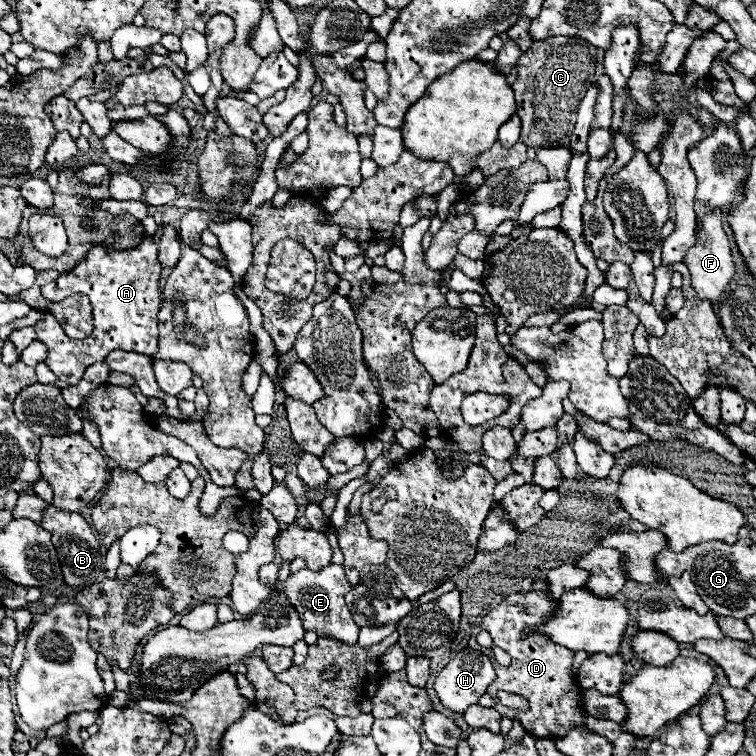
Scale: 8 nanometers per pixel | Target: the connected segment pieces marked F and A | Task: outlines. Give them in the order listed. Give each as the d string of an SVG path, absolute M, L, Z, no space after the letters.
M714 209L712 213L696 219L696 241L694 247L690 247L684 255L684 263L692 275L692 285L698 293L698 297L708 299L712 303L722 301L726 293L730 291L730 279L734 277L734 263L732 263L732 253L728 245L728 237L722 229L722 211Z
M144 237L144 241L126 251L106 251L106 249L90 249L90 253L76 263L74 269L62 273L60 287L68 285L70 291L84 293L90 297L94 307L94 331L90 337L76 341L68 339L60 327L60 323L52 315L44 315L36 325L36 339L48 347L48 355L44 363L50 371L70 385L76 385L86 367L96 361L104 361L110 351L134 351L152 357L158 351L158 309L160 309L160 273L162 267L158 263L158 245L152 237Z

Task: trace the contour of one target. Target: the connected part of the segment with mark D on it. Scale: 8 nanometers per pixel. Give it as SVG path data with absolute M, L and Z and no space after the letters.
M532 591L532 593L516 593L506 597L496 609L492 609L482 623L474 629L468 645L472 649L478 649L476 635L484 629L490 633L492 643L506 653L510 653L512 663L508 667L500 667L494 661L494 671L496 679L488 687L488 695L498 699L498 691L522 695L528 701L528 711L516 711L510 707L504 707L496 703L496 709L510 719L516 719L522 723L522 727L532 735L532 737L548 737L548 739L558 739L564 737L574 725L584 727L584 711L582 711L582 697L580 697L580 687L576 679L570 673L574 653L570 653L566 647L554 645L546 641L544 637L538 637L536 633L528 633L524 637L524 625L534 629L534 625L540 625L540 621L546 621L546 617L554 611L556 601L548 593Z

